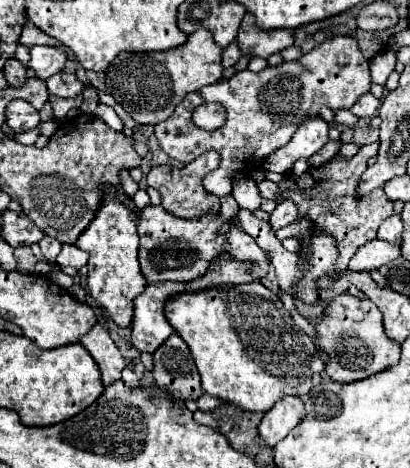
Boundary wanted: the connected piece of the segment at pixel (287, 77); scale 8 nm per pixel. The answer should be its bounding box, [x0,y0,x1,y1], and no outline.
[155,37,369,197]

